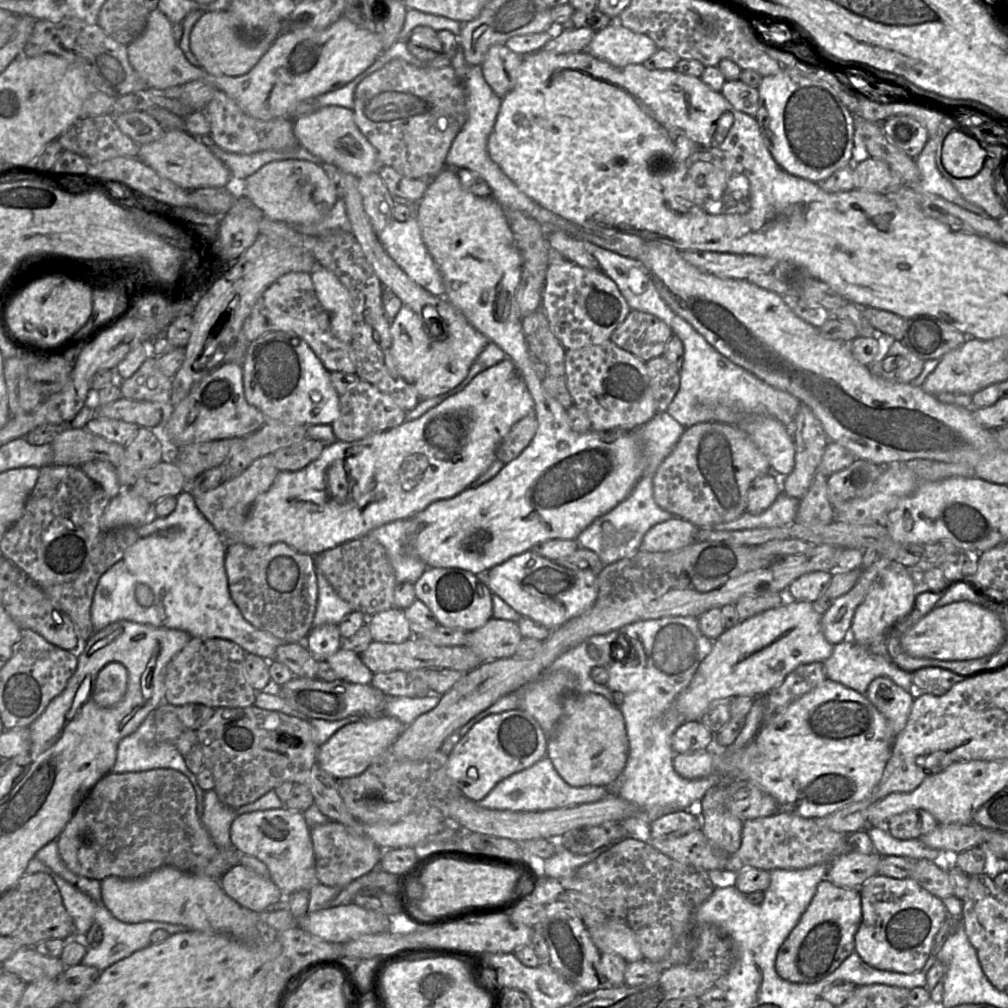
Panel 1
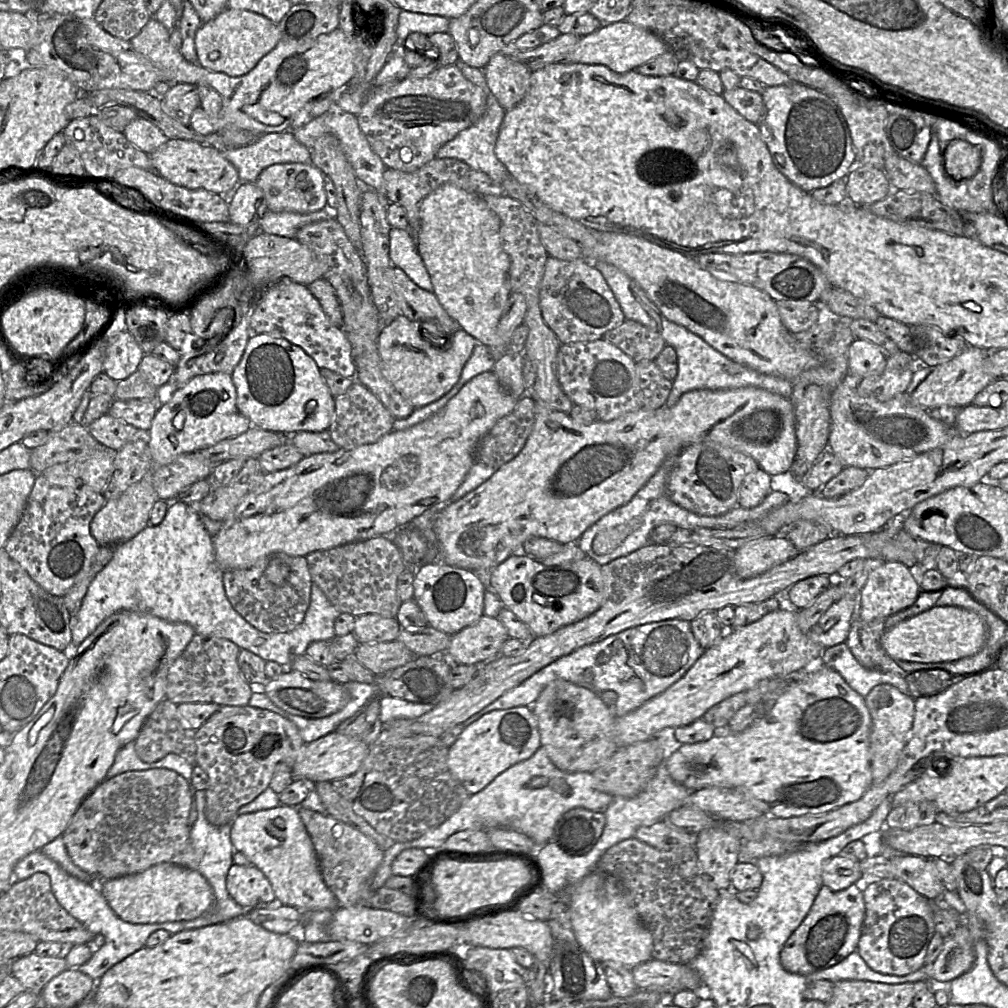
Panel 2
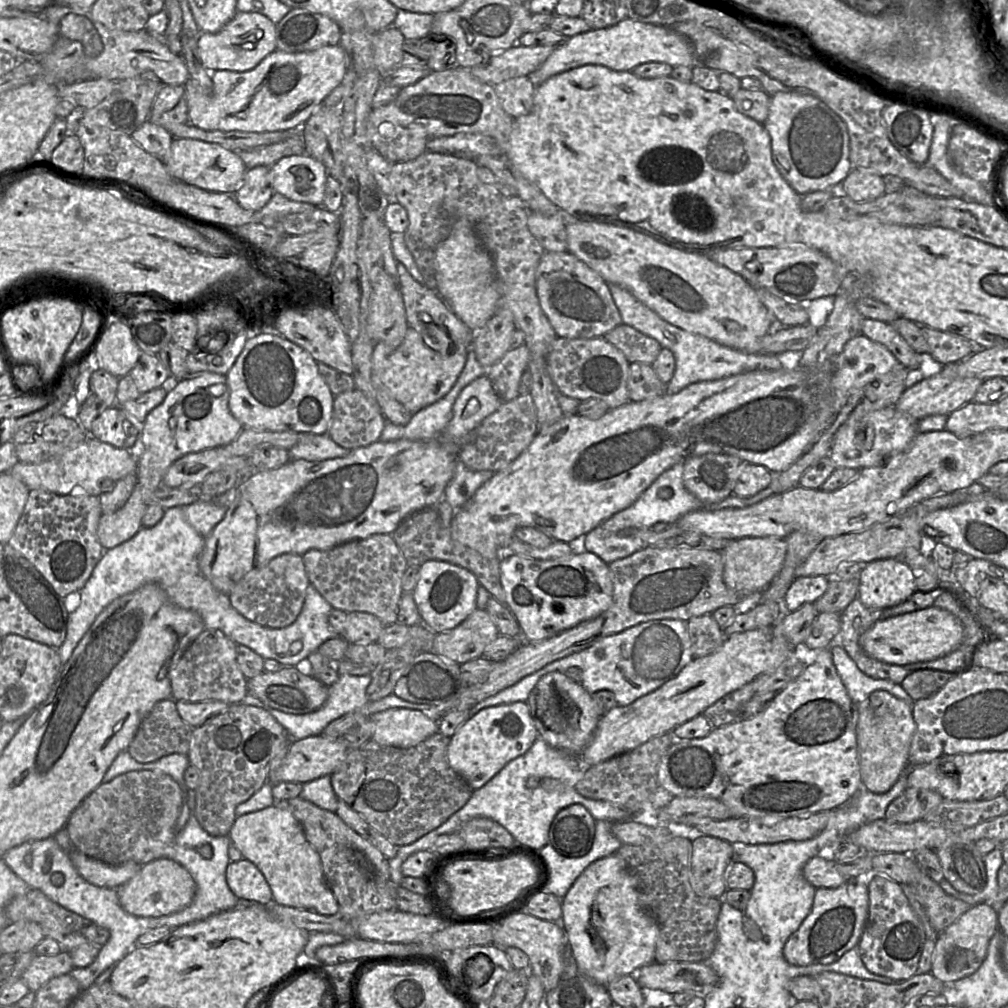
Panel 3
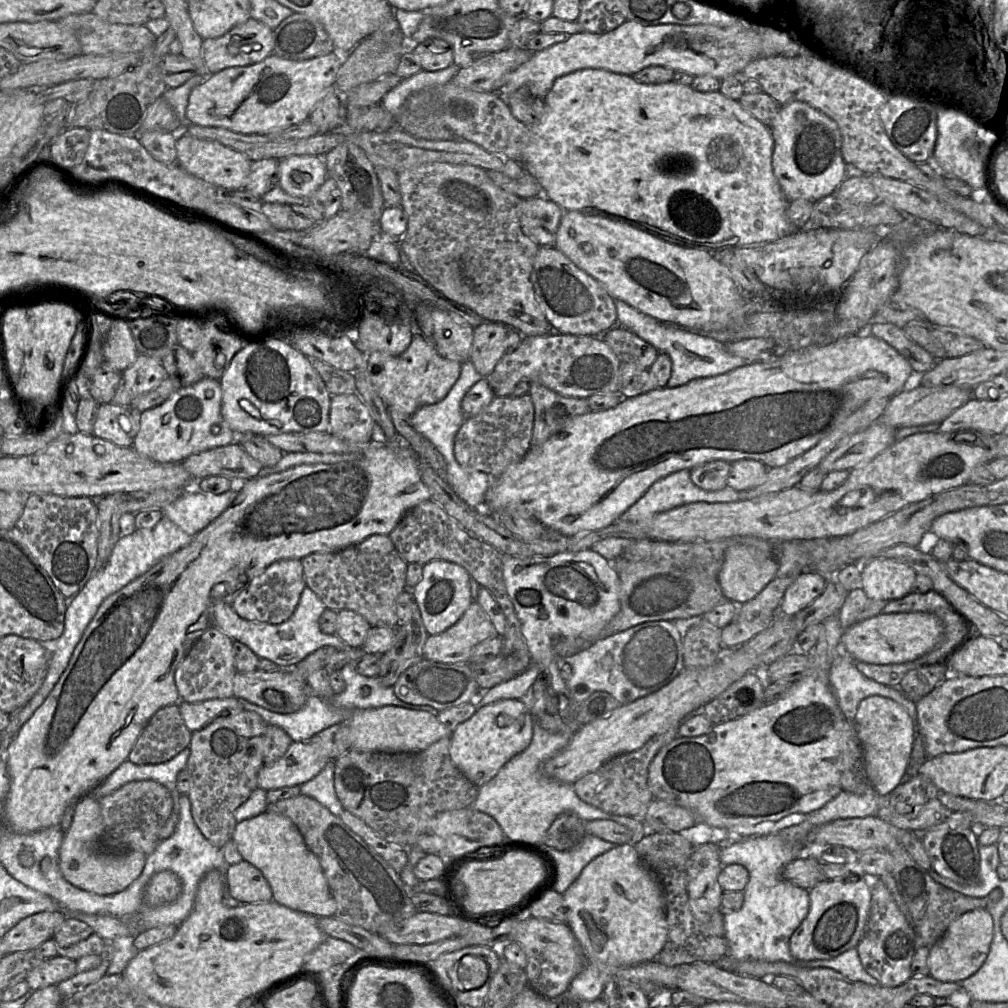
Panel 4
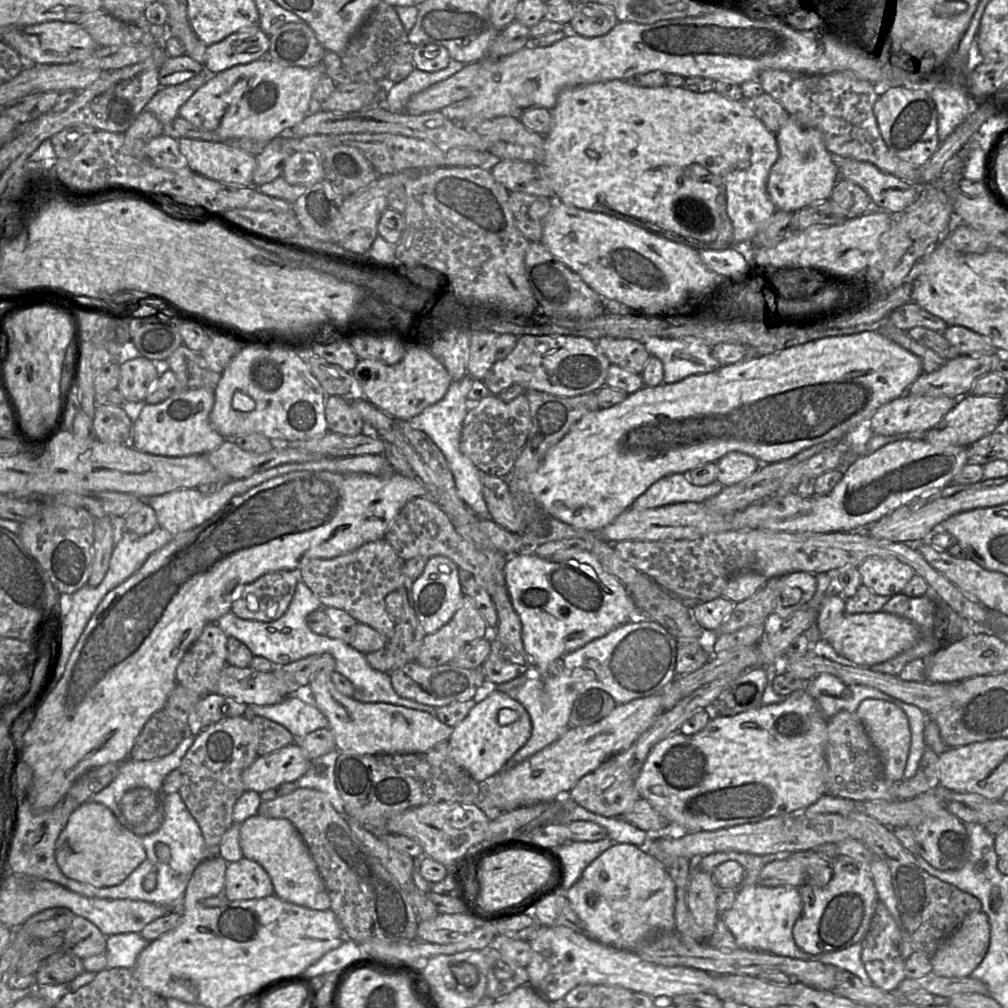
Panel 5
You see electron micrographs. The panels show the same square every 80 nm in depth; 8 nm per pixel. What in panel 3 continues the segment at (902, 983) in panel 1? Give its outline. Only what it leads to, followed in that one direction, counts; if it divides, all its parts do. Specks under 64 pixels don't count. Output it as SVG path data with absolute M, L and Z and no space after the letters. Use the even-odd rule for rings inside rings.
M857 947L852 948L851 950L847 951L836 962L833 962L831 964L814 964L814 965L810 965L810 967L822 966L822 965L825 965L825 971L813 972L813 973L803 973L803 976L814 977L823 972L836 972L836 973L840 973L843 975L851 976L851 977L856 977L859 979L880 982L883 984L895 983L895 981L890 978L871 973L865 967L858 953Z

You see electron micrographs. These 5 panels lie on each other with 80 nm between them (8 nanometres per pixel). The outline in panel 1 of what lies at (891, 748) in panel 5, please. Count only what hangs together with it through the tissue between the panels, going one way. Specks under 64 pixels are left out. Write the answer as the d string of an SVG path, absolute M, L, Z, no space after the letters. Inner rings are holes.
M887 677L875 678L866 692L868 700L883 715L888 728L888 740L894 744L905 728L914 701L912 694Z

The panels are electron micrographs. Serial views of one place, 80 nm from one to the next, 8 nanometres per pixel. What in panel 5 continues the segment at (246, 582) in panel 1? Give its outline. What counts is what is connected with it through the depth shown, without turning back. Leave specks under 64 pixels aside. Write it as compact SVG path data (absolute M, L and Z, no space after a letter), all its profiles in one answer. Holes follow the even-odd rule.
M279 570L264 574L236 595L231 611L239 618L271 622L287 610L300 570Z

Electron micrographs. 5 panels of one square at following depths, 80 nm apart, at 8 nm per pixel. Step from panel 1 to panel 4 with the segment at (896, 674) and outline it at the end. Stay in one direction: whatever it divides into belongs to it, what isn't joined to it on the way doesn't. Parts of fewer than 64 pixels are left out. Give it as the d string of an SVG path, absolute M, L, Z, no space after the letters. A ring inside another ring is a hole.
M842 649L841 651L838 651L835 655L829 673L829 682L832 691L838 701L840 709L842 710L843 714L852 722L859 703L869 696L878 695L889 698L897 702L903 708L906 709L911 719L915 722L915 737L916 737L916 717L917 717L916 701L913 701L912 699L907 697L899 689L899 687L886 686L865 677L855 666L855 661L851 659Z

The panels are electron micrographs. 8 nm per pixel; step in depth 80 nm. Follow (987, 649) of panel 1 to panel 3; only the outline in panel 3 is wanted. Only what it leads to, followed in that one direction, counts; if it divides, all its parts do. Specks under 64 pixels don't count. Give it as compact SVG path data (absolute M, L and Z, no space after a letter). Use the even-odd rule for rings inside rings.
M936 606L878 620L865 631L859 643L864 652L881 662L904 666L945 656L959 647L964 628L955 615Z

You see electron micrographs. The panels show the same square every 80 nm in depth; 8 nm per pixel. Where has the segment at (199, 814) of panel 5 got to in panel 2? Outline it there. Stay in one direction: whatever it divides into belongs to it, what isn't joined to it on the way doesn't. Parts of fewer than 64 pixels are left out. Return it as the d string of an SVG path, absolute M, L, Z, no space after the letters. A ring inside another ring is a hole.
M248 705L221 707L196 730L195 741L196 765L202 768L209 778L205 790L205 817L214 826L232 824L238 810L252 802L270 786L276 765L288 758L295 760L297 753L305 744L292 722L274 712Z

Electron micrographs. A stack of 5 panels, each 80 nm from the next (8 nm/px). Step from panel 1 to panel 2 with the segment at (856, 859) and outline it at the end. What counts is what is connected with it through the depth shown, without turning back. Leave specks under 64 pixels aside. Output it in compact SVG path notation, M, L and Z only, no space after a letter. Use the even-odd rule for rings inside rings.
M836 855L823 863L822 883L833 891L840 891L856 883L864 883L860 861Z

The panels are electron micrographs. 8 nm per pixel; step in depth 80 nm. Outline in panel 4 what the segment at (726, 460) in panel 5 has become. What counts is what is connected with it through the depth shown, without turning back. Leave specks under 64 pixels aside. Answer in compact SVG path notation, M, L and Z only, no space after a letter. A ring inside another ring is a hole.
M741 459L731 463L727 486L736 491L744 491L764 483L769 468L762 462Z

